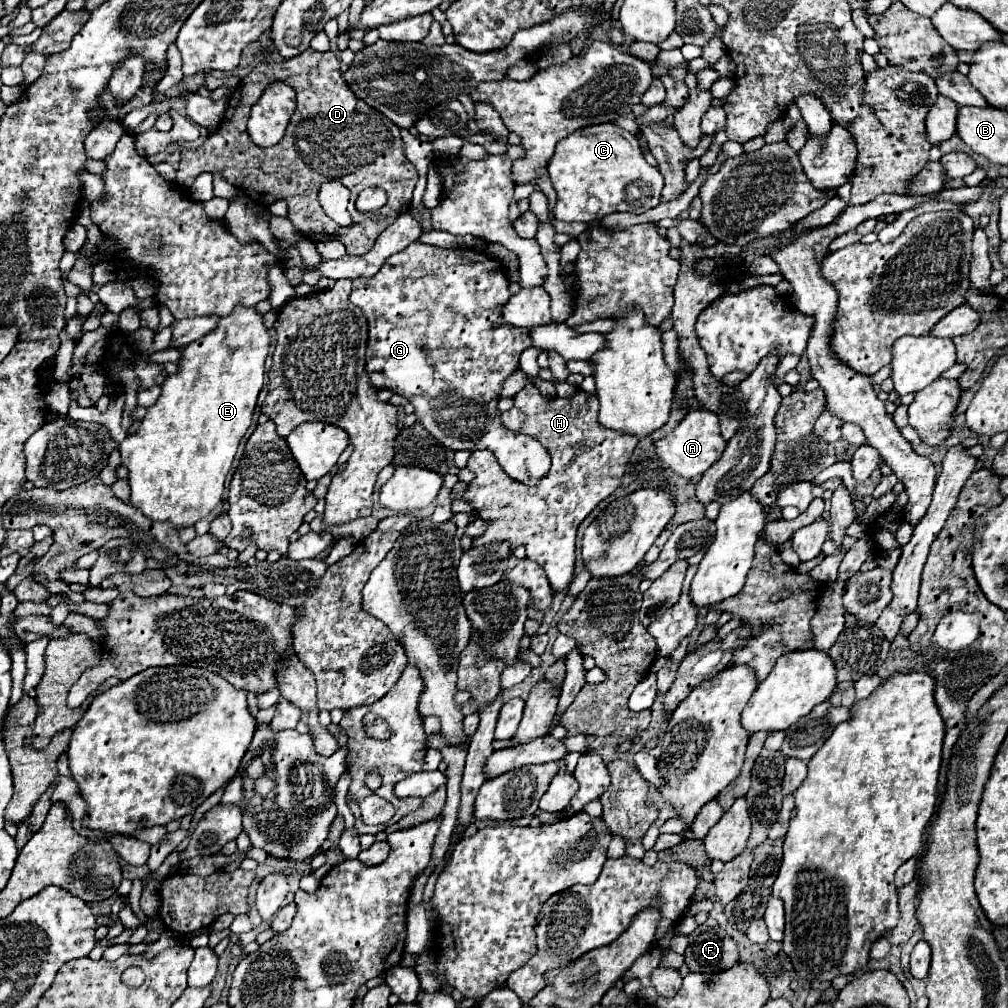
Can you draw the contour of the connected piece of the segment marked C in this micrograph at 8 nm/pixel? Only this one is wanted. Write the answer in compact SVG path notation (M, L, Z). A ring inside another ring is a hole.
M599 124L589 126L583 130L573 132L571 136L563 138L555 154L547 166L553 188L557 192L557 204L553 208L553 216L563 222L593 222L601 220L607 214L613 212L631 212L631 214L643 214L659 204L659 196L663 190L663 176L655 166L649 166L647 160L641 154L639 142L635 136L619 132L613 124ZM589 200L595 200L595 210L589 208Z

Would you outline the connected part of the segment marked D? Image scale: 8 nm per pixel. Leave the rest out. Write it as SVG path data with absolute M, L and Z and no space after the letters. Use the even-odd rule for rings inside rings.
M307 48L303 54L287 62L261 62L239 82L227 102L227 110L219 128L209 134L201 146L181 150L181 162L175 180L189 188L203 172L221 172L227 182L231 182L237 190L247 192L249 196L259 194L271 196L273 200L285 200L289 204L289 220L297 226L299 232L303 232L303 236L339 236L347 242L347 252L357 256L369 252L377 236L387 226L391 226L399 214L409 210L413 188L417 184L417 170L405 158L399 126L351 94L351 88L343 80L335 52L321 54L313 48ZM273 80L281 80L295 90L297 108L291 116L283 140L277 146L259 148L247 136L247 120L251 106L261 98L263 90ZM241 154L253 156L249 156L247 162L241 162ZM329 180L337 180L347 186L353 202L357 200L357 194L369 186L383 188L389 194L389 202L379 212L353 216L353 224L343 228L323 212L317 200L319 186Z

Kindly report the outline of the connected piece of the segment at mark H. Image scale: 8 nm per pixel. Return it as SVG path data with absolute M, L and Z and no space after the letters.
M529 384L515 396L515 406L509 412L501 414L503 424L519 434L527 434L537 438L549 452L553 464L549 474L537 484L537 486L525 486L521 482L511 480L499 466L495 454L489 450L477 450L471 454L467 468L475 472L475 480L469 484L465 492L465 500L471 502L475 508L475 514L489 524L489 530L473 540L473 546L489 544L489 542L511 542L511 548L517 546L527 548L527 558L537 562L545 568L547 578L551 582L553 594L567 592L569 584L573 580L575 570L575 534L579 524L587 518L587 514L607 496L615 492L615 488L621 484L621 478L625 474L627 460L637 446L639 438L631 438L629 434L619 434L617 430L607 430L605 426L599 426L597 420L599 414L599 400L595 394L579 390L573 398L545 398L539 394L537 386Z

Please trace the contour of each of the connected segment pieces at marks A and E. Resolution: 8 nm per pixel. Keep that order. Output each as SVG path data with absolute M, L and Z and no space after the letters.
M705 408L689 410L685 414L685 418L677 424L675 430L671 430L665 438L655 440L655 448L657 448L657 456L663 462L667 462L673 472L677 472L685 478L701 476L711 464L715 464L721 458L721 454L725 450L725 440L721 436L717 414L713 414Z
M239 304L231 316L219 318L215 330L181 350L177 372L167 376L161 384L159 400L147 408L139 430L119 444L123 466L129 470L131 504L141 508L147 518L171 522L179 530L183 526L193 526L221 502L225 476L233 464L241 438L253 422L269 346L271 336L263 324L263 314L259 314L255 306Z

